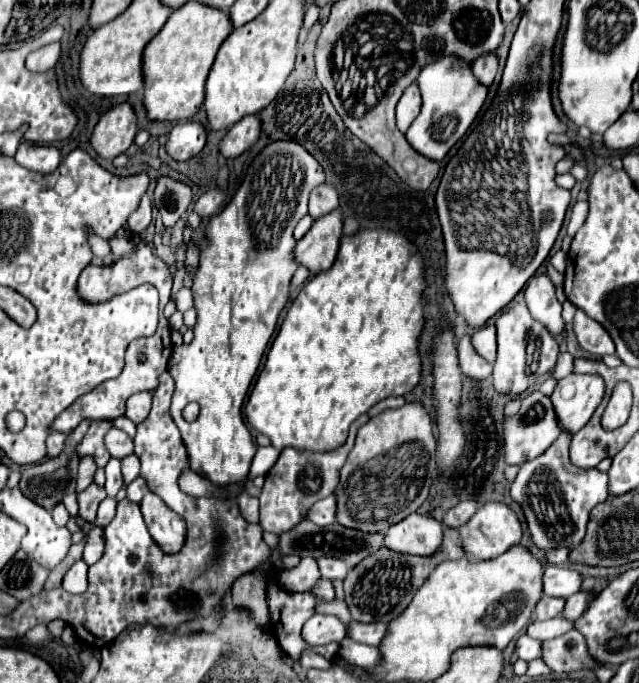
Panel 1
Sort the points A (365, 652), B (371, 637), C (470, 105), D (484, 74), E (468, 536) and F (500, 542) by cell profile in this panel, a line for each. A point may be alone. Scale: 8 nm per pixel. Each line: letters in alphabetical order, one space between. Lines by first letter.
A
B
C
D
E F

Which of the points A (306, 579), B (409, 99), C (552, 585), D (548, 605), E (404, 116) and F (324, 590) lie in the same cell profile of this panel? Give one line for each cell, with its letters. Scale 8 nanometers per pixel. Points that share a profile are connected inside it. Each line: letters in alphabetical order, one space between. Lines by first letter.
A
B E
C
D
F

